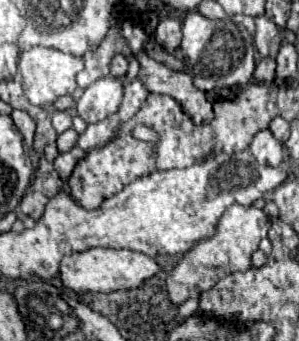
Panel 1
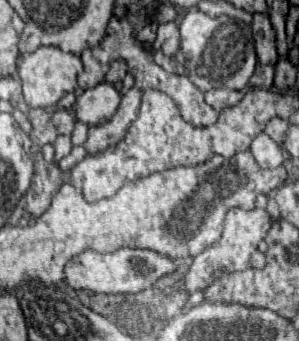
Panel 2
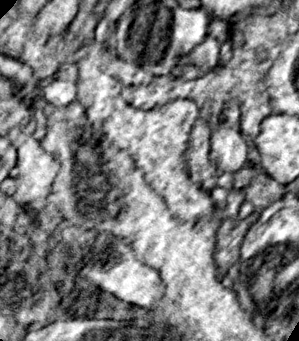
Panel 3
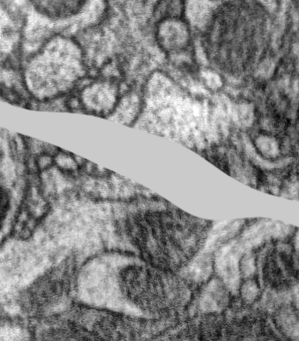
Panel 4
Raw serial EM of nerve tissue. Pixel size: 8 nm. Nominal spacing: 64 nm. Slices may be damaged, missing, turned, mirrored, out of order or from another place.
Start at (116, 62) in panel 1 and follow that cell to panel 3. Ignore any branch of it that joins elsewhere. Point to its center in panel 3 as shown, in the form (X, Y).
(229, 115)

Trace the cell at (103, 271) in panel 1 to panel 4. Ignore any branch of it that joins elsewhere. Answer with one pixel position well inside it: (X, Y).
(131, 288)

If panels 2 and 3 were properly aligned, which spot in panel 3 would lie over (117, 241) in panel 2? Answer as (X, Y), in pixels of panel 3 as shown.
(137, 247)

